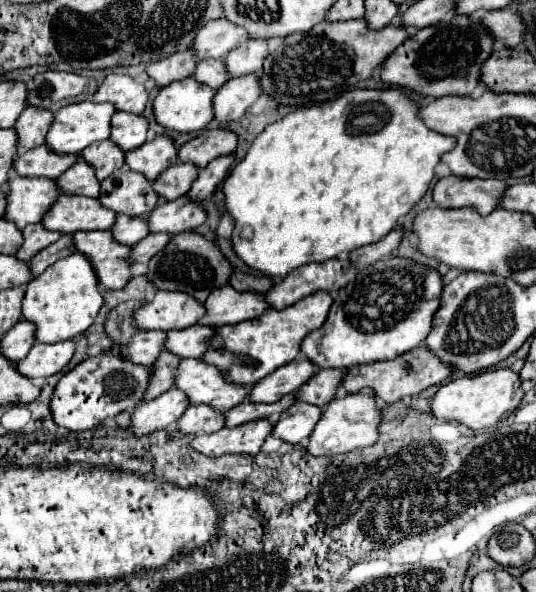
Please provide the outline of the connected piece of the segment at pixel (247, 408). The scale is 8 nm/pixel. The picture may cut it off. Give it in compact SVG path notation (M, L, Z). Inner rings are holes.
M290 396L290 398L282 398L282 400L276 402L276 404L252 404L252 402L240 402L238 406L230 408L230 410L224 414L224 424L226 424L226 428L234 428L234 426L240 426L240 424L244 424L244 422L260 420L260 418L264 418L264 416L282 412L282 410L290 408L292 404L294 404L294 396Z

